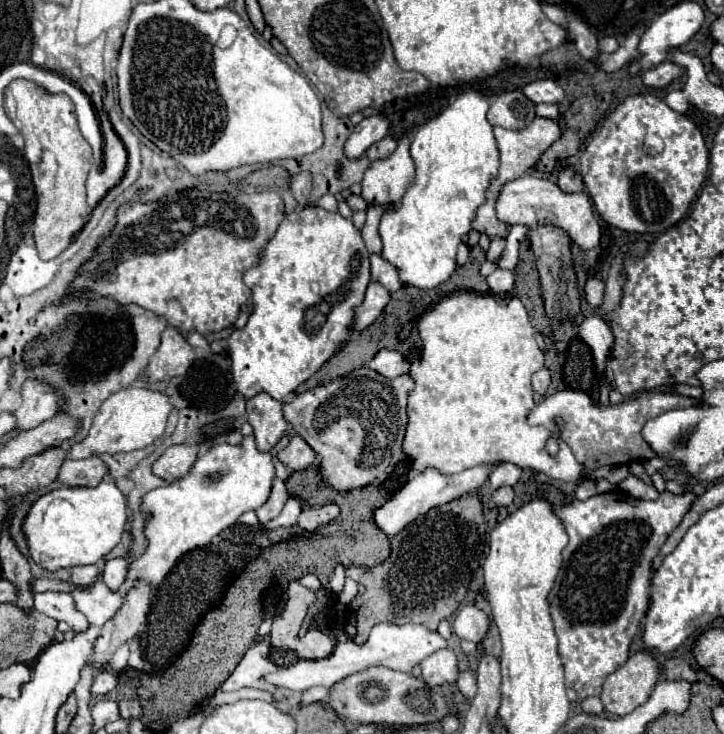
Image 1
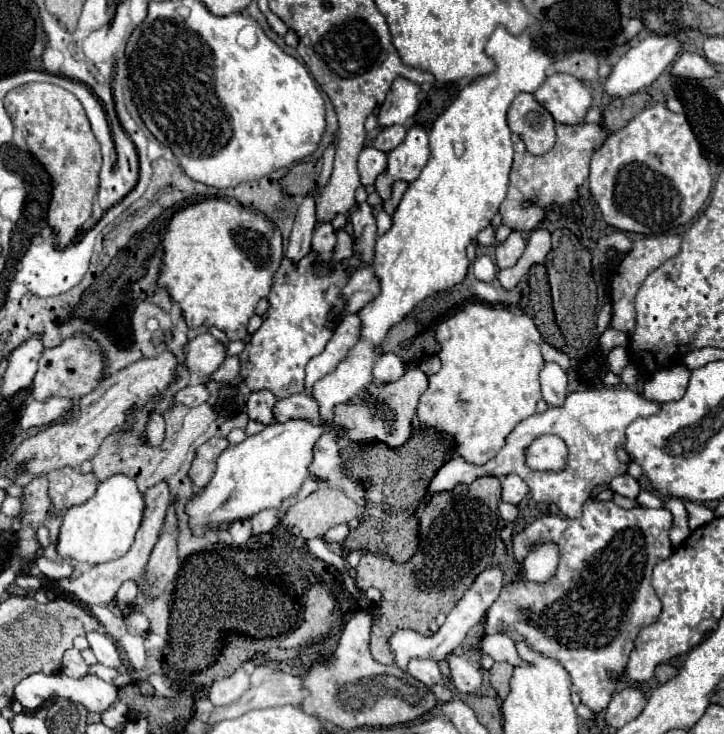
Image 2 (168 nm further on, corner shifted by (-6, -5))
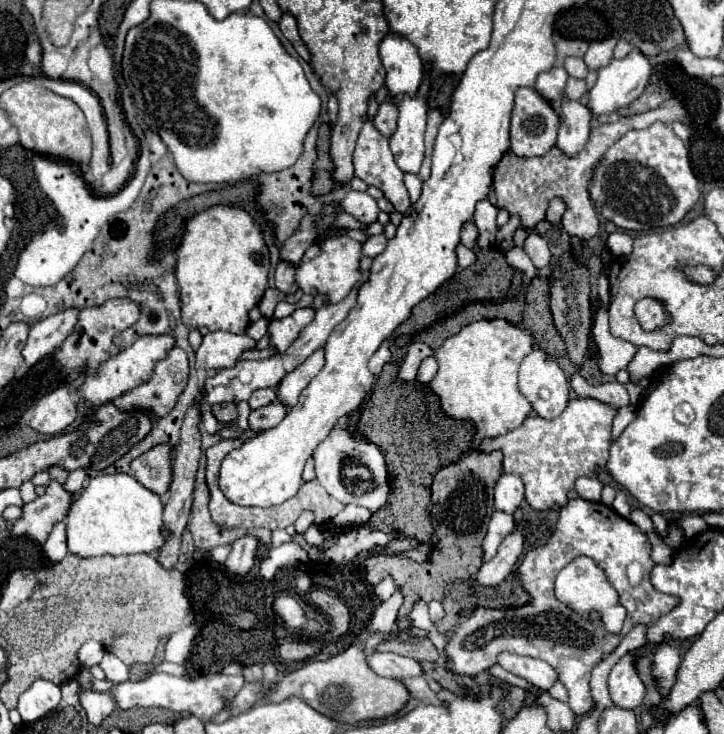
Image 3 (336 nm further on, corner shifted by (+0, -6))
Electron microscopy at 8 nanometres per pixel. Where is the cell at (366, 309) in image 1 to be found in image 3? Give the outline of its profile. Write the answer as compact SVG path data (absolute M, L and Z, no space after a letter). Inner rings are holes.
M320 348L318 352L314 352L314 356L310 356L310 360L306 360L294 372L290 372L290 376L282 378L282 382L278 384L278 400L286 408L292 408L294 404L298 404L300 392L322 370L322 364L324 360L322 360L322 348Z

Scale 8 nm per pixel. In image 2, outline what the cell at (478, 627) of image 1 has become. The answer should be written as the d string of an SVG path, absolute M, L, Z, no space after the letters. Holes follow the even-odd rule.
M494 633L494 635L482 635L480 637L480 647L484 653L488 653L494 661L508 661L512 665L520 663L526 665L514 647L514 641L506 633Z

